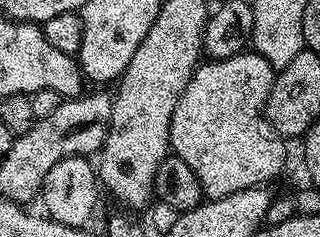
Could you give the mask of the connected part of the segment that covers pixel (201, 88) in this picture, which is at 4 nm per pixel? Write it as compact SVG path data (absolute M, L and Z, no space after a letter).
M245 49L234 57L201 62L193 71L170 121L170 151L194 169L194 177L198 177L208 199L230 197L230 193L261 186L260 171L283 169L285 140L275 134L271 124L265 120L273 76L270 61L251 49Z

